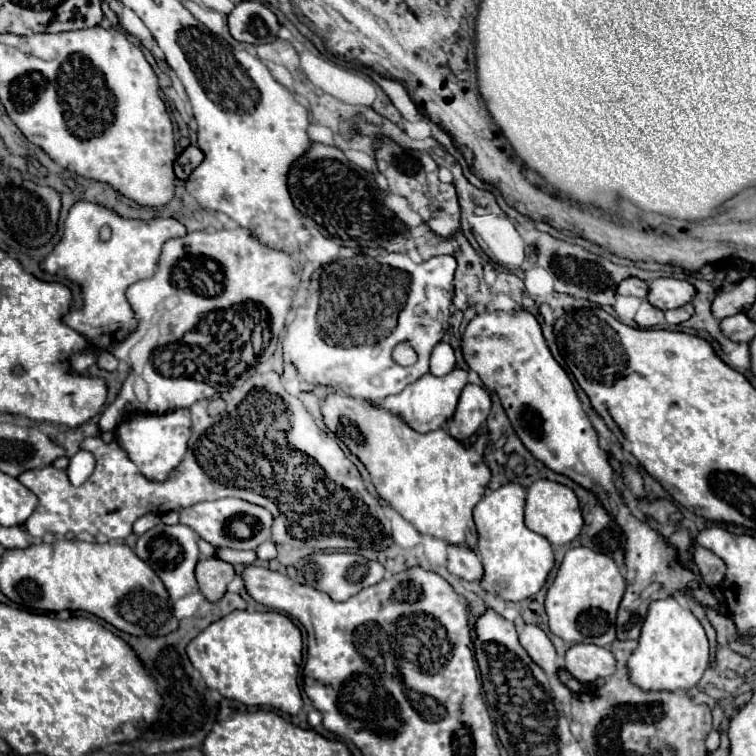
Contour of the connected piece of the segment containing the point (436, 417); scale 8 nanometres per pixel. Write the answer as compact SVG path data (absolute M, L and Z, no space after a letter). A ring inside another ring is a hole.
M453 369L449 375L445 377L435 377L431 373L423 375L419 381L407 385L407 389L403 389L401 393L397 395L389 395L379 403L379 407L391 411L393 415L401 417L411 429L415 429L417 433L429 433L429 431L435 431L439 427L447 427L449 425L449 419L451 419L451 413L455 411L455 405L459 401L459 395L461 395L461 389L469 383L467 381L467 371L465 369Z

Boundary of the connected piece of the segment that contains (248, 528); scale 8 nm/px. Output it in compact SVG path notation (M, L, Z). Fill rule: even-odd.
M227 497L227 499L217 499L217 501L205 501L205 503L183 509L179 523L191 527L201 539L211 543L215 549L217 547L257 549L263 541L271 537L273 517L271 513L267 513L267 509L259 505L251 505L247 501Z

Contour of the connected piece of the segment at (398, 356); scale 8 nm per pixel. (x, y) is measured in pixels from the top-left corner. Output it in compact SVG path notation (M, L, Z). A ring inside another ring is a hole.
M401 343L393 349L393 359L399 363L399 365L413 365L417 361L417 353L415 349L409 345L409 343Z

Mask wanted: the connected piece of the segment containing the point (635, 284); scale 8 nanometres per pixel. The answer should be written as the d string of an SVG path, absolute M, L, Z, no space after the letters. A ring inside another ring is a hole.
M629 277L627 281L621 281L617 287L615 287L615 293L617 295L633 295L633 297L639 297L643 299L647 295L647 281L643 279L637 279L637 277Z

